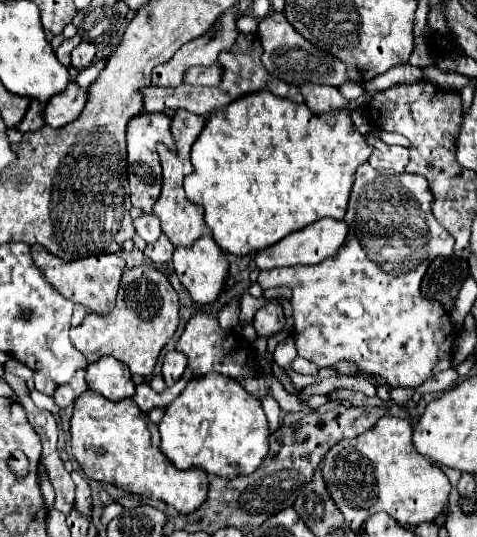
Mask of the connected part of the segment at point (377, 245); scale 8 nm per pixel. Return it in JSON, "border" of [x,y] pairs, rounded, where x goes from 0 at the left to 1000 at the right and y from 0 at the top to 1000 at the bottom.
{"border":[[[774,304],[757,307],[744,322],[744,345],[736,352],[736,371],[732,371],[732,385],[723,397],[723,415],[732,419],[732,438],[723,445],[723,453],[715,456],[715,464],[706,467],[702,479],[681,482],[665,493],[635,493],[635,497],[602,497],[602,501],[568,501],[547,505],[539,527],[556,538],[556,534],[585,534],[597,531],[614,542],[614,594],[618,594],[618,616],[614,616],[614,631],[627,654],[627,665],[639,665],[656,676],[665,676],[669,683],[694,683],[715,669],[740,672],[753,680],[757,691],[769,691],[774,698],[799,698],[816,709],[820,721],[874,721],[887,717],[895,706],[904,706],[912,695],[933,691],[945,683],[945,669],[950,669],[950,635],[954,635],[954,613],[941,598],[941,587],[933,583],[933,575],[925,572],[920,561],[908,557],[891,557],[878,542],[883,534],[883,520],[895,505],[895,493],[904,490],[904,482],[912,482],[916,475],[945,475],[950,471],[950,441],[916,415],[916,408],[908,404],[904,393],[908,382],[908,359],[895,345],[895,337],[883,326],[857,326],[857,322],[820,322],[816,315],[782,315]]]}

